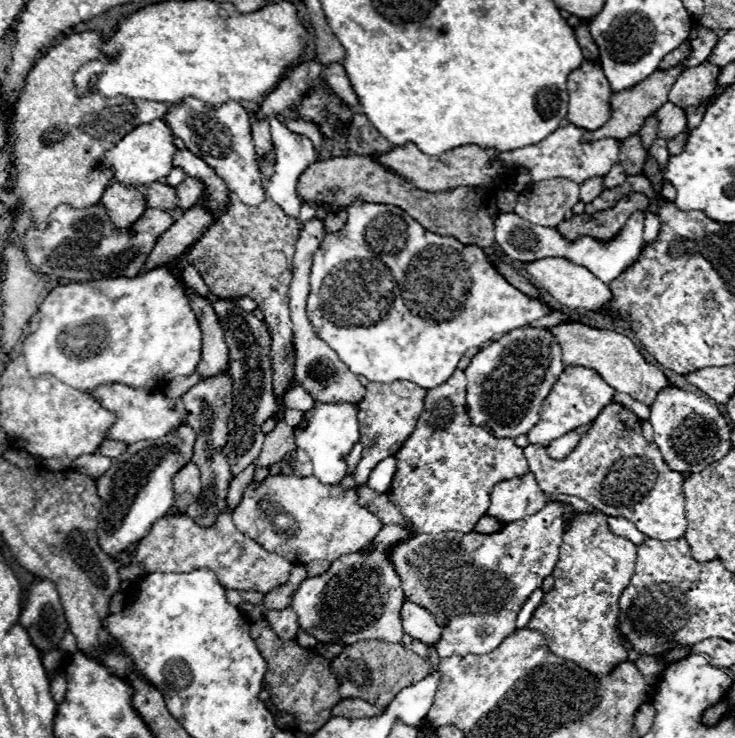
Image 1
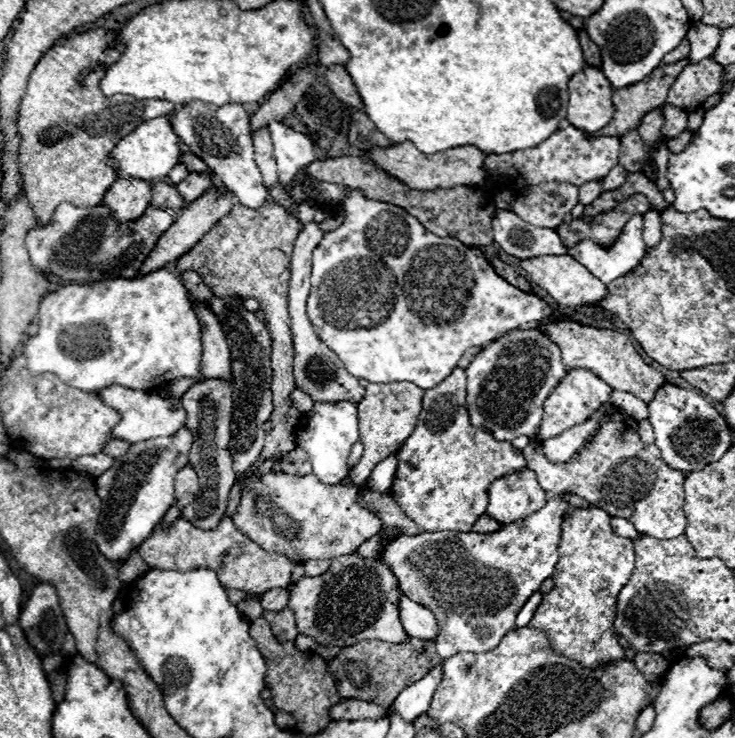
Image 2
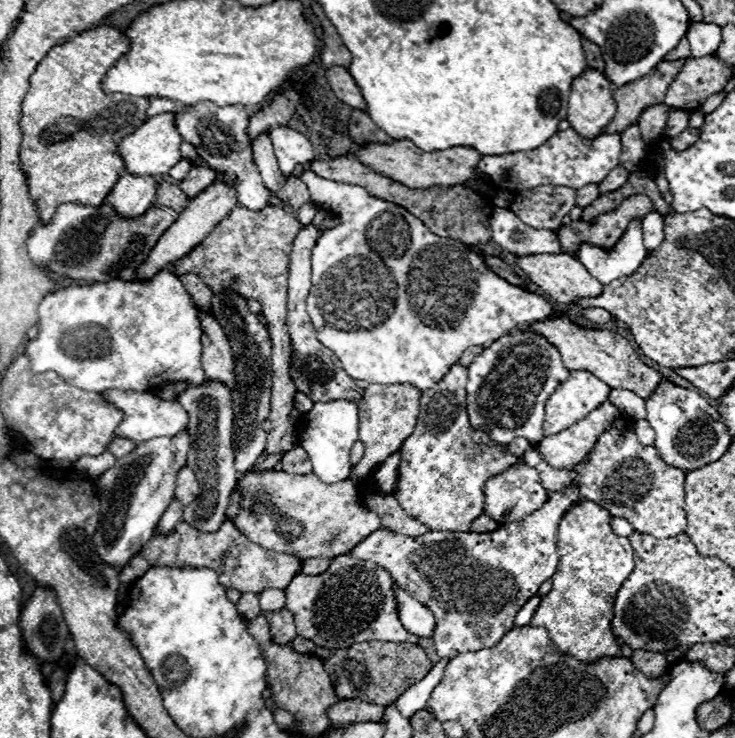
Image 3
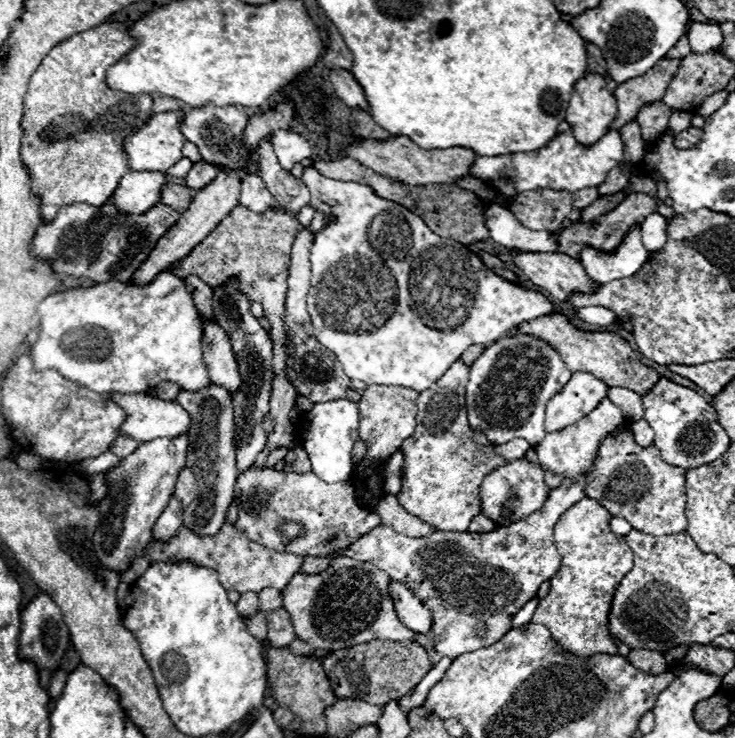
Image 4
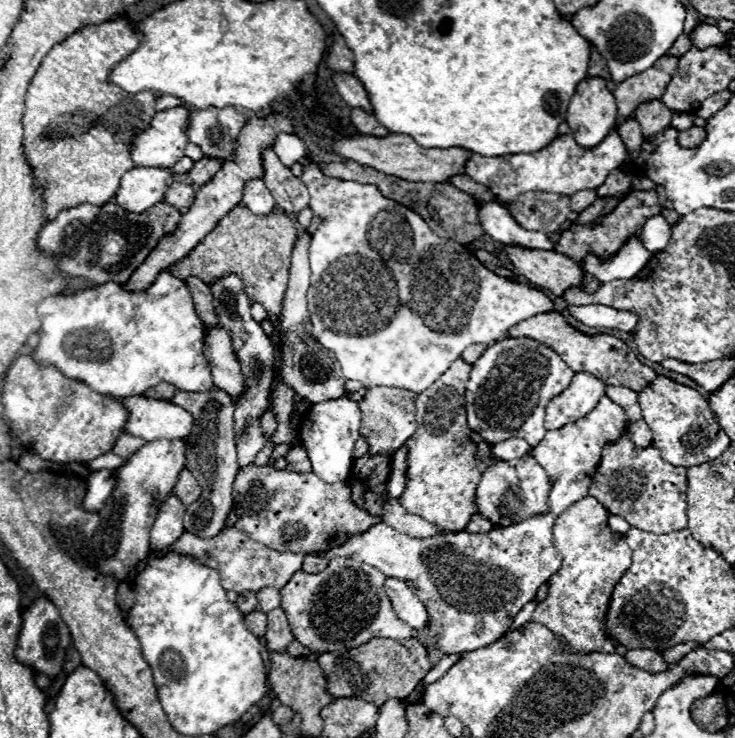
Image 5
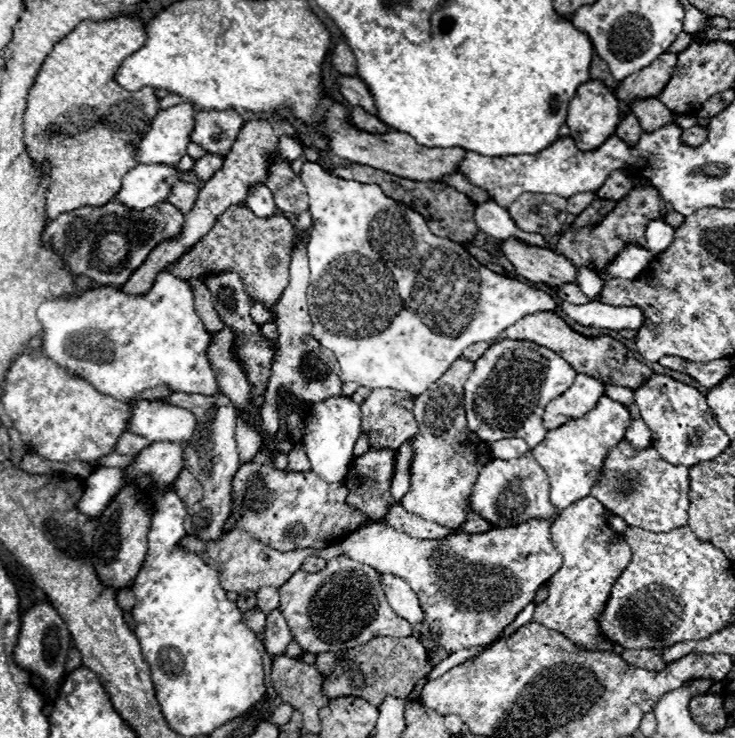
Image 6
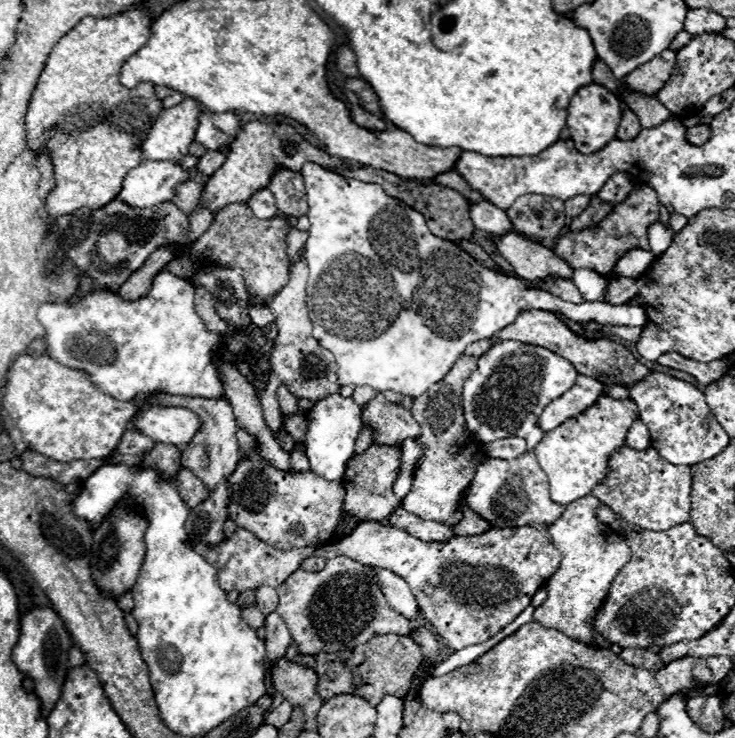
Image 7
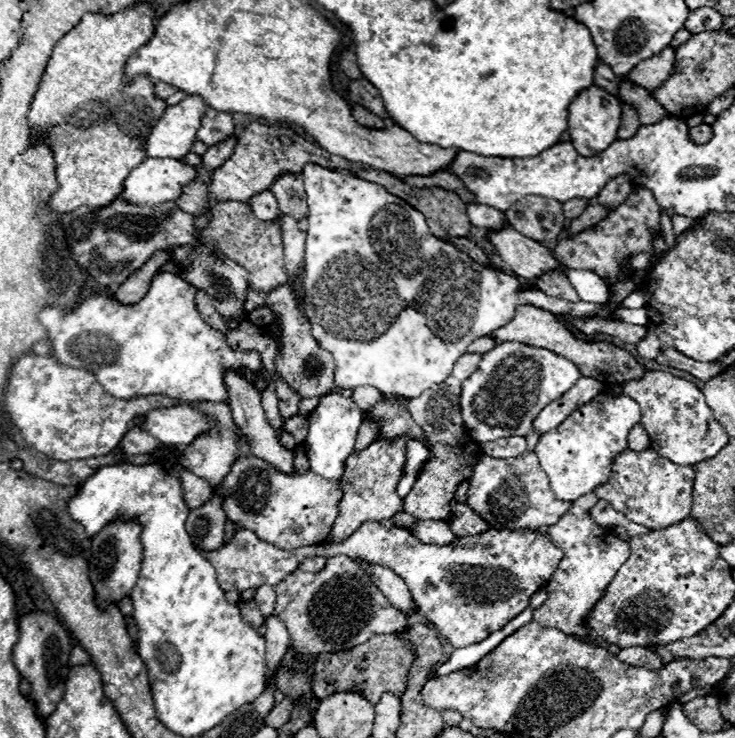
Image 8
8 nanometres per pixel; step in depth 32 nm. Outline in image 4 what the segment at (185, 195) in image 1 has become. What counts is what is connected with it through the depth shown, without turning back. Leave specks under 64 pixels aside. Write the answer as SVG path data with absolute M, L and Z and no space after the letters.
M200 160L200 162L196 162L196 164L192 166L192 170L188 172L188 176L186 176L186 186L192 188L192 190L200 190L202 186L210 184L210 182L216 178L218 170L220 170L220 166L214 166L214 164L206 162L206 160Z

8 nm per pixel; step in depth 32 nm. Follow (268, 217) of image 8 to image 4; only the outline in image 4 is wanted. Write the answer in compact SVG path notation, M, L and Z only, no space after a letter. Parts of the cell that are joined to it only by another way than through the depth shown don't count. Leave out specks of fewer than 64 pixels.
M246 176L242 180L242 194L240 194L240 204L246 206L248 210L262 214L270 208L274 208L274 198L272 194L266 190L264 182L260 176Z

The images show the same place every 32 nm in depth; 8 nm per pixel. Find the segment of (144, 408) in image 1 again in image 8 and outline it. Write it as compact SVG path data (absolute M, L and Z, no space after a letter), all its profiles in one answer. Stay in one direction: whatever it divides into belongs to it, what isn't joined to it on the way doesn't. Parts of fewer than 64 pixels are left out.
M190 406L156 408L144 416L142 430L162 440L162 444L186 446L208 432L208 418Z

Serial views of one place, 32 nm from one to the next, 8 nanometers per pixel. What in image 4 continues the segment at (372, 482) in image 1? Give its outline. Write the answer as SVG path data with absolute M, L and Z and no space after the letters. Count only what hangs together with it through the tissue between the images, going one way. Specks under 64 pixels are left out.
M398 450L386 460L382 473L383 490L386 494L398 494L402 490L402 466L404 466L404 452Z

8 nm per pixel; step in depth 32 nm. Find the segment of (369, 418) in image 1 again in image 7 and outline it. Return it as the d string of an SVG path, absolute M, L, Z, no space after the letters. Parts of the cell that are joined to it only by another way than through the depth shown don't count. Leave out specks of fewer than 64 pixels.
M378 392L376 398L366 408L362 408L362 422L374 428L374 444L398 444L400 440L420 436L420 426L410 414L410 402L410 396L402 396L396 392Z

